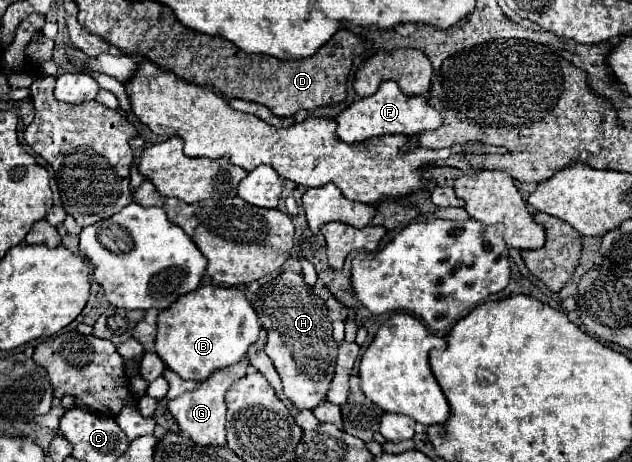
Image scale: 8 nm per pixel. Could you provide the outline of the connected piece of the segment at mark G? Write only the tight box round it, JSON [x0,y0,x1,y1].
[167,357,249,445]

